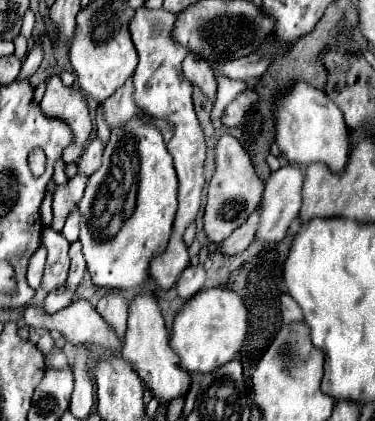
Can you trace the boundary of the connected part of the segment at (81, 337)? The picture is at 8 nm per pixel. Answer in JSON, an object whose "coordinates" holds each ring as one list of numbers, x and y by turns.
{"coordinates":[[77,300,77,302,69,304,65,310,59,310,57,314,47,314,45,310,39,310,39,308,27,308,23,312,23,320,31,328,45,328,49,332,57,330,57,332,61,332,63,338,67,338,75,346,99,346,99,348,105,348,109,352,117,352,123,346,123,342,117,338,115,330,85,300]]}

